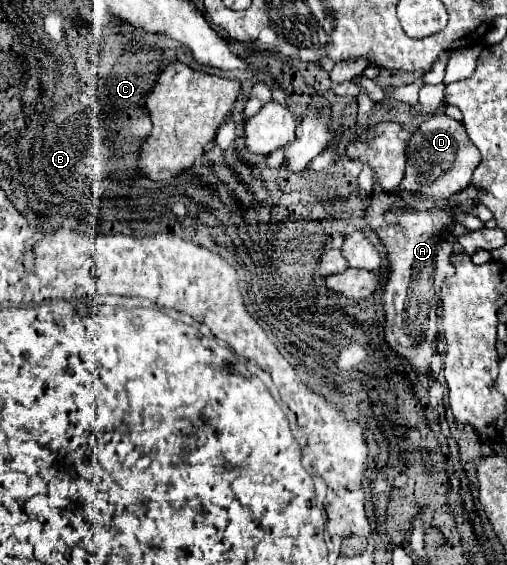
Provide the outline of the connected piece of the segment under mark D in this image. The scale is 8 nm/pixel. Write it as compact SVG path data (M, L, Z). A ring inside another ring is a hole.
M434 115L428 121L424 121L414 135L410 137L408 143L408 171L404 173L404 179L400 183L400 191L402 193L412 193L412 189L422 189L424 197L440 197L440 199L448 199L450 195L466 189L472 181L472 173L476 169L476 165L480 163L480 151L476 149L476 145L472 145L472 141L468 141L468 135L464 133L464 125L456 119L450 119L448 115Z

